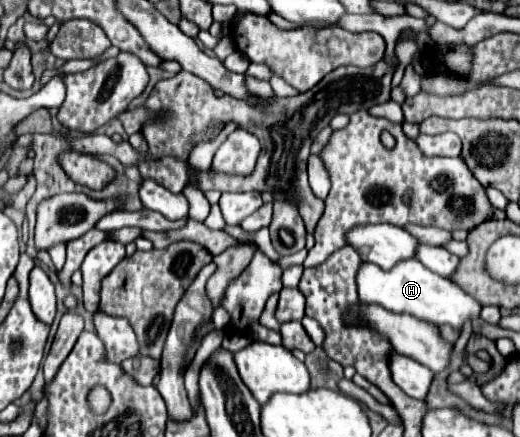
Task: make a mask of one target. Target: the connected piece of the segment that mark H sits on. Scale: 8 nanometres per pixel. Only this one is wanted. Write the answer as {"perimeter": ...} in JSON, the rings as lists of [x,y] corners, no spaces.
{"perimeter":[[[401,260],[391,270],[381,270],[375,264],[363,262],[357,270],[357,294],[363,302],[381,304],[391,312],[411,314],[419,320],[433,324],[451,324],[453,328],[463,328],[467,320],[475,320],[481,312],[481,304],[467,296],[467,292],[459,290],[459,286],[451,284],[447,278],[441,278],[427,270],[417,260]]]}

